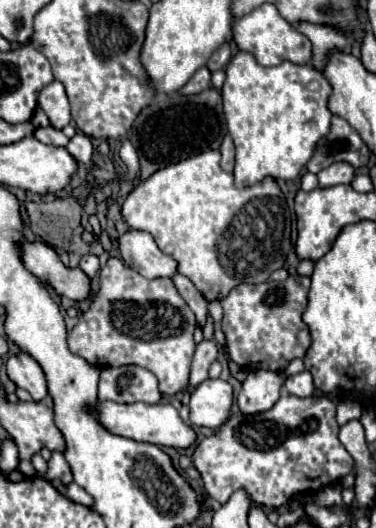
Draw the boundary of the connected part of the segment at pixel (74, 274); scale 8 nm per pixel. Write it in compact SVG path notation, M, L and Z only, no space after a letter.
M24 239L20 243L20 251L24 267L32 275L46 281L58 295L68 297L72 301L82 301L88 297L90 293L90 279L86 279L88 275L78 267L74 269L66 267L50 245L46 245L44 241Z

